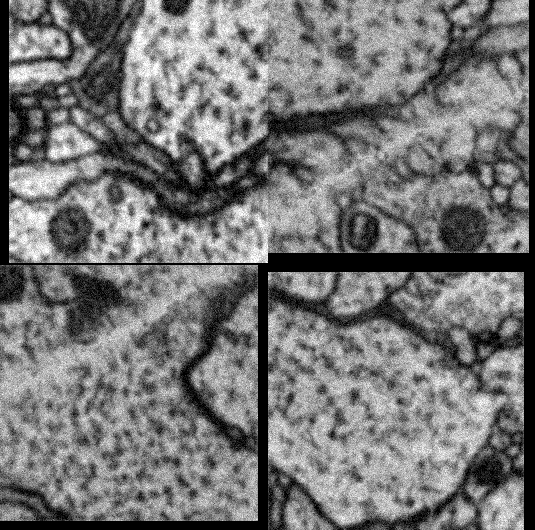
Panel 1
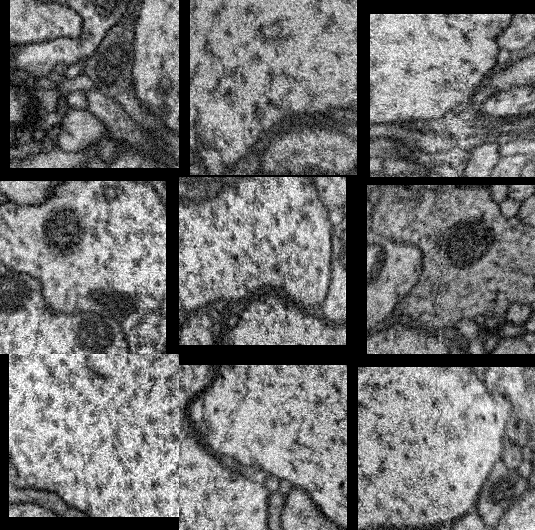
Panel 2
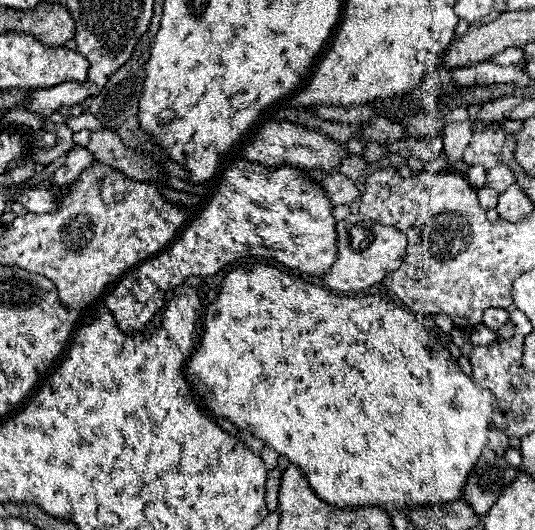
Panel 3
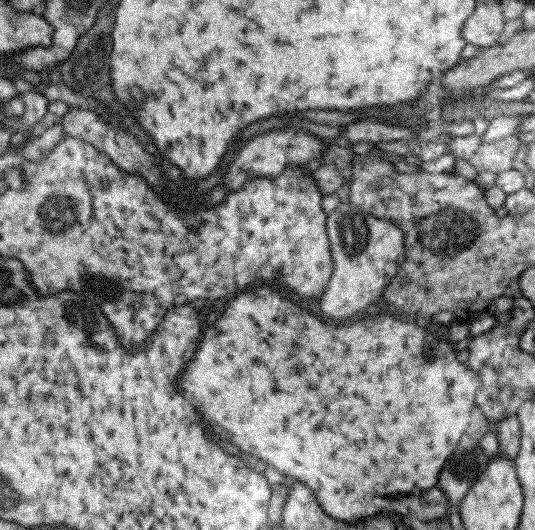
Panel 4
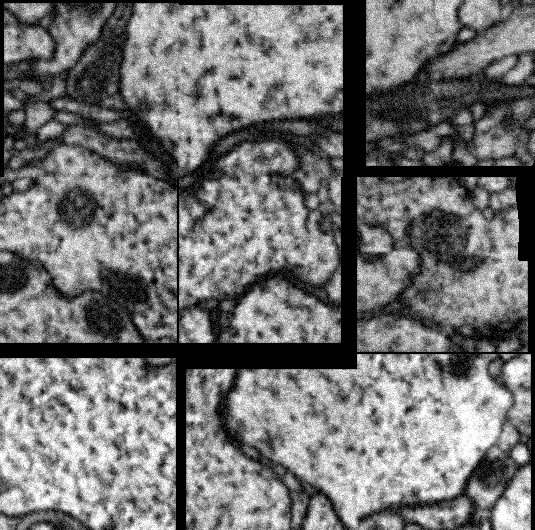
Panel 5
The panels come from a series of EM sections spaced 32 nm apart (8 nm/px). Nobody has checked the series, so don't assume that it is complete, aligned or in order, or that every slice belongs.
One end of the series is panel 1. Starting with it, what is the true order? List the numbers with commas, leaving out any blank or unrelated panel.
1, 2, 3, 4, 5

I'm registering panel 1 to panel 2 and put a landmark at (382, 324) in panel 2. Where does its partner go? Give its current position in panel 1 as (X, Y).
(373, 312)

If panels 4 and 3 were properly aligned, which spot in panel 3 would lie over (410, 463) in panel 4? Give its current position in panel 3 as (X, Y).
(427, 470)

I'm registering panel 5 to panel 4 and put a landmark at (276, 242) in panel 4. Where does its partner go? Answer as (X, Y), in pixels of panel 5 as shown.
(283, 236)

